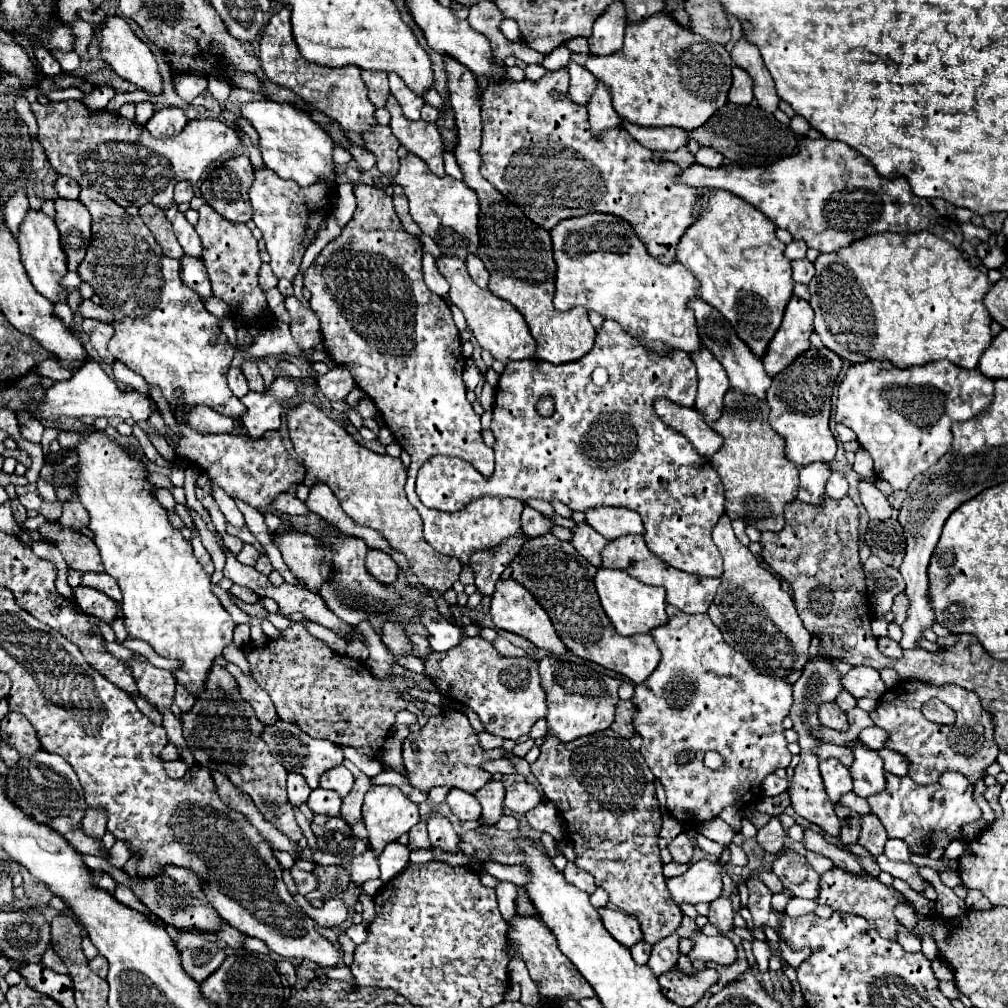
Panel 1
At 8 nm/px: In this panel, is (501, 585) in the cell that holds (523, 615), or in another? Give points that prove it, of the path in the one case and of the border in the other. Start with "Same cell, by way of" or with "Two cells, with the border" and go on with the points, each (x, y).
Same cell, by way of (509, 601)

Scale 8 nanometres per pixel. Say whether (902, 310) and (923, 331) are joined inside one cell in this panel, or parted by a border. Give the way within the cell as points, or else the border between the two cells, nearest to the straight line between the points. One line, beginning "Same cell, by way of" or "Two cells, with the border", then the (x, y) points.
Same cell, by way of (906, 314), (915, 329)

